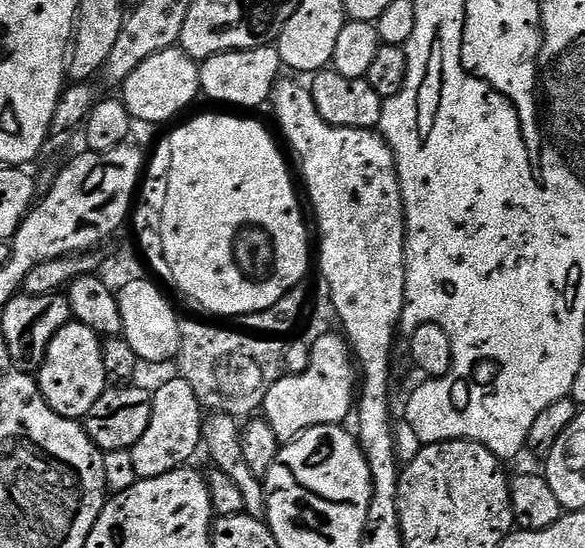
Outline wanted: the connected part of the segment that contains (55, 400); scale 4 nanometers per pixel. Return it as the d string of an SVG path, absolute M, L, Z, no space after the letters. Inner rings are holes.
M73 320L50 343L40 364L38 374L40 390L58 415L73 419L82 419L98 403L105 389L109 388L106 379L106 367L102 367L102 338L90 327L86 327L78 320Z

